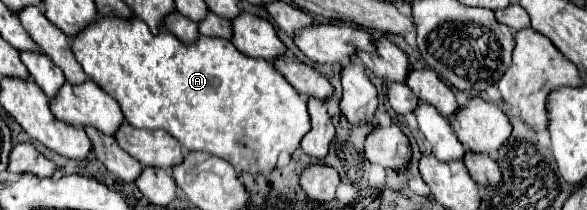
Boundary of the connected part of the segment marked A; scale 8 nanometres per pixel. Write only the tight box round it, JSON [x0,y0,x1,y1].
[71,16,311,172]

